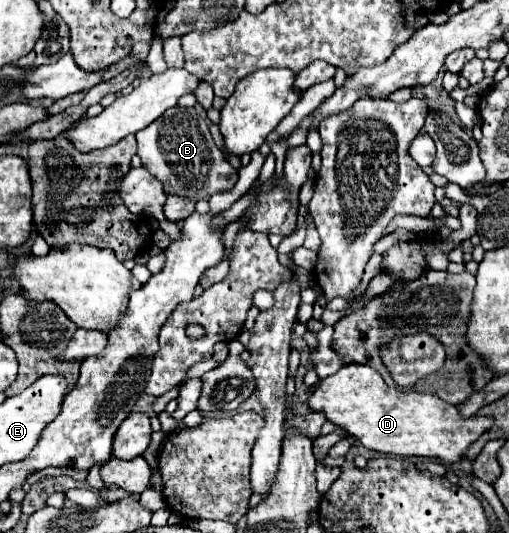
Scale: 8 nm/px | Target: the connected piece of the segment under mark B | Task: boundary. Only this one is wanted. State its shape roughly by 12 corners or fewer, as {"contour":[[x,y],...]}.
{"contour":[[196,109],[138,131],[142,165],[166,193],[232,189],[232,165]]}

